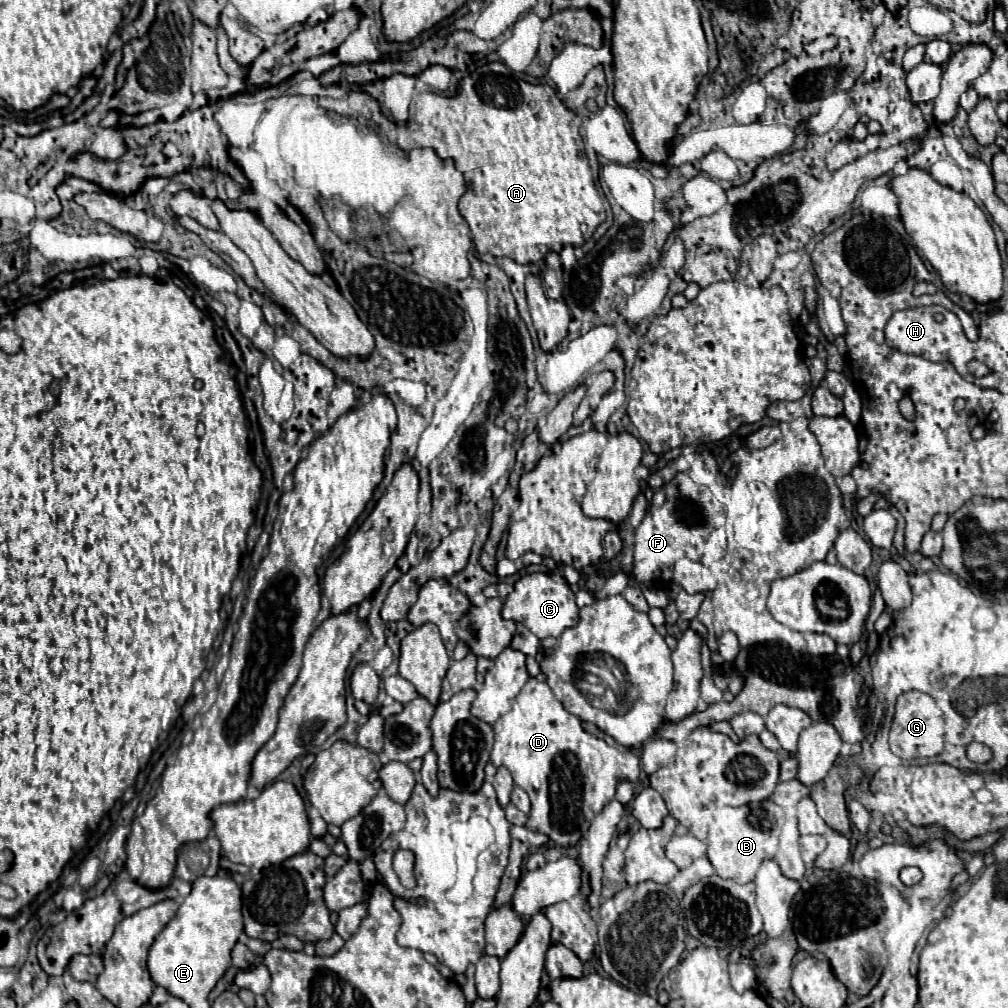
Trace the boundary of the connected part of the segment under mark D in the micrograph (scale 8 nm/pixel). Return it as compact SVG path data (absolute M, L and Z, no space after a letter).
M530 677L522 691L514 697L512 709L494 723L494 739L496 741L490 757L492 763L496 767L508 767L514 783L530 795L532 809L528 813L526 827L548 835L560 847L574 847L586 835L594 815L600 813L602 807L614 797L616 783L620 779L638 781L640 759L634 753L620 751L598 739L596 735L588 733L582 727L582 721L576 715L568 713L554 697L548 683L538 681L534 677Z

